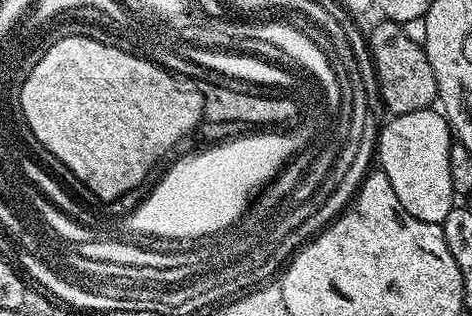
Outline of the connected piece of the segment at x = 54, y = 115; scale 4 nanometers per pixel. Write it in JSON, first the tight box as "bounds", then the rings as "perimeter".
{"bounds":[22,34,204,202],"perimeter":[[[87,34],[69,36],[56,41],[44,54],[44,58],[40,58],[37,62],[32,74],[28,74],[28,78],[23,84],[22,108],[28,126],[32,128],[32,133],[36,134],[36,138],[41,144],[56,158],[60,158],[60,162],[64,162],[64,166],[68,166],[68,170],[72,170],[76,174],[76,178],[80,178],[80,182],[84,182],[84,186],[88,186],[88,190],[92,190],[94,196],[98,197],[99,200],[109,202],[120,198],[120,194],[128,194],[128,190],[143,187],[147,183],[145,181],[146,175],[157,166],[158,159],[169,148],[176,147],[189,132],[191,135],[202,123],[204,113],[202,110],[202,94],[197,87],[185,88],[182,85],[185,83],[180,82],[179,77],[167,72],[161,63],[155,62],[153,59],[142,54],[133,56],[132,53],[125,52],[124,49],[117,48],[114,44],[105,44],[102,40],[93,40],[94,38],[93,35]]]}

